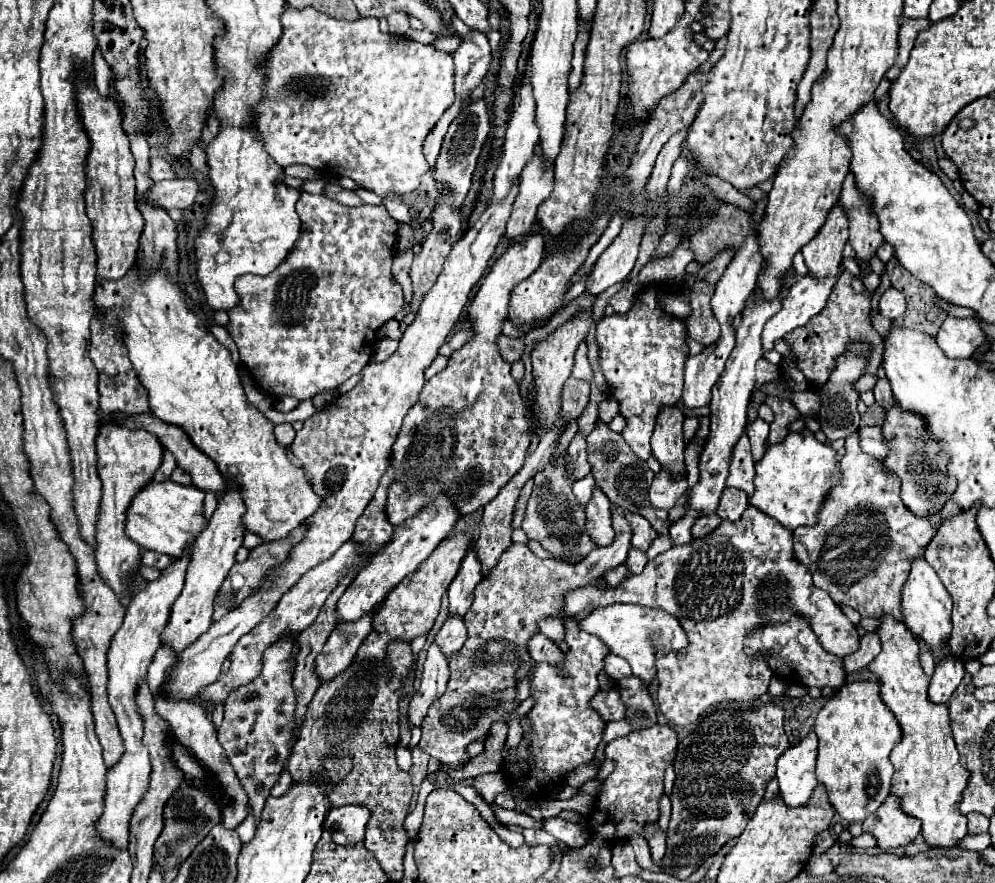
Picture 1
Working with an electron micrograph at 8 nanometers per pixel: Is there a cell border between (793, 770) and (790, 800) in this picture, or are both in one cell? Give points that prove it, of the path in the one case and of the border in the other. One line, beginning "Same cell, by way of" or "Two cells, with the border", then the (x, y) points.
Same cell, by way of (793, 797)

